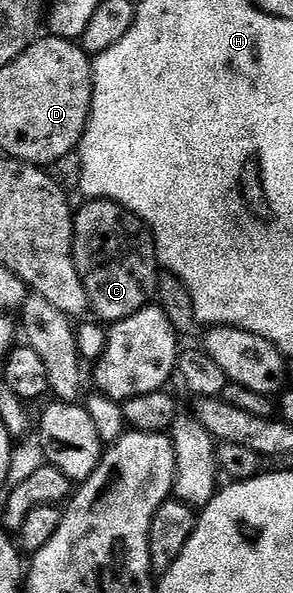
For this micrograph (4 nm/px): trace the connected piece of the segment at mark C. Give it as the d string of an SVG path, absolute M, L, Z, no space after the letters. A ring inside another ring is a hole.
M88 200L81 208L77 207L72 222L72 263L88 295L88 306L97 321L115 322L125 320L130 314L149 307L156 295L158 283L158 261L156 243L152 234L144 227L144 221L130 210L112 200Z

